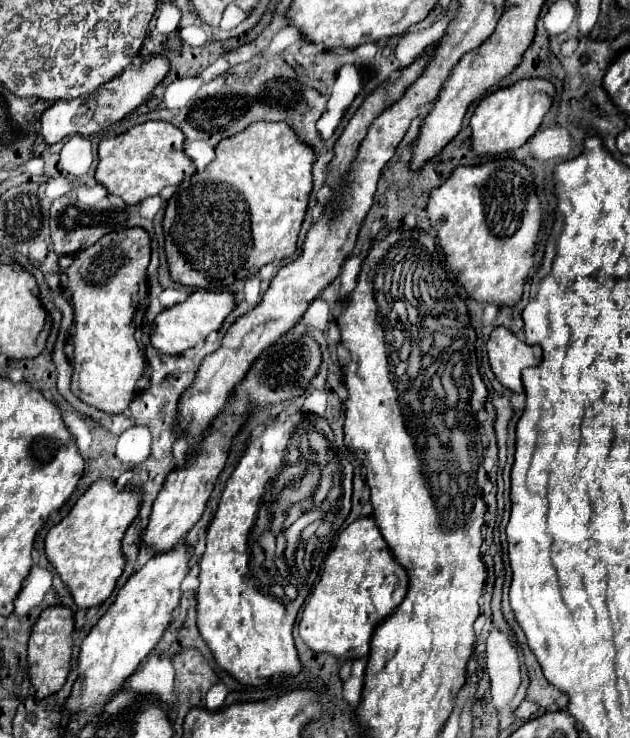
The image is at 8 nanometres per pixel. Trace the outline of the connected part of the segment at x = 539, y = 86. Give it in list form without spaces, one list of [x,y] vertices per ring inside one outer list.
[[[522,78],[512,86],[498,88],[488,94],[476,106],[470,126],[472,126],[472,148],[476,154],[500,154],[512,148],[522,146],[528,138],[532,138],[542,124],[544,114],[550,110],[552,100],[556,96],[556,88],[550,80],[544,78]]]

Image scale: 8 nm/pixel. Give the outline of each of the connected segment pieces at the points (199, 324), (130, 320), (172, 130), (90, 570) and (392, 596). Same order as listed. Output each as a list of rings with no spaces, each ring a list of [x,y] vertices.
[[[196,290],[184,302],[166,308],[154,318],[154,330],[150,336],[150,344],[158,350],[158,354],[182,354],[188,348],[204,342],[210,332],[220,330],[224,318],[234,308],[234,294],[230,292],[212,292],[212,290]]]
[[[130,228],[126,232],[112,232],[102,236],[98,244],[84,248],[76,254],[72,266],[64,270],[66,288],[72,292],[74,308],[74,374],[72,374],[72,392],[84,404],[98,408],[102,412],[124,412],[134,398],[136,382],[144,370],[144,358],[140,356],[138,342],[134,340],[134,304],[132,298],[138,294],[138,284],[146,276],[150,262],[150,238],[142,228]]]
[[[144,122],[116,138],[102,140],[98,146],[98,158],[100,162],[96,168],[96,182],[102,184],[108,190],[108,194],[120,196],[126,204],[140,204],[144,198],[156,196],[164,186],[180,184],[184,178],[192,176],[196,170],[190,158],[184,154],[184,134],[168,122]]]
[[[96,480],[74,504],[68,516],[46,534],[46,558],[68,586],[78,608],[100,606],[114,590],[124,568],[120,540],[132,520],[138,516],[138,494],[116,490],[114,480]]]
[[[360,516],[354,520],[340,536],[334,546],[334,550],[328,554],[324,562],[324,570],[320,576],[320,582],[316,584],[314,592],[308,598],[308,604],[304,606],[302,618],[300,618],[300,636],[314,652],[328,652],[342,658],[362,658],[368,656],[370,650],[370,638],[376,630],[376,626],[394,612],[394,608],[402,602],[408,588],[408,574],[394,558],[392,550],[388,548],[386,540],[382,538],[376,522],[372,516]]]

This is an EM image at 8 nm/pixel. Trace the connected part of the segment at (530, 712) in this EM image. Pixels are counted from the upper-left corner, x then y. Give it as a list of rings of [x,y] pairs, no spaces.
[[[524,700],[524,702],[518,706],[518,710],[516,710],[516,718],[518,718],[518,720],[530,720],[530,718],[536,716],[538,710],[540,710],[538,704],[534,704],[534,702],[530,702],[530,700]]]

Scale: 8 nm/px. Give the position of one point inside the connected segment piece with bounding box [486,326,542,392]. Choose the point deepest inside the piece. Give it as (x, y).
(509, 355)

